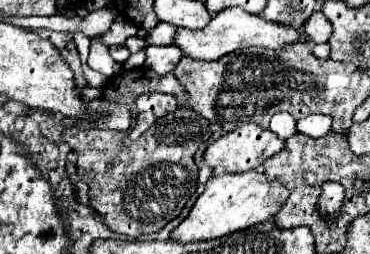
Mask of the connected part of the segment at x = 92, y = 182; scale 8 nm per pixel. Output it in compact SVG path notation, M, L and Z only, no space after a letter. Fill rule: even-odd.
M183 106L177 112L155 120L153 126L149 126L149 130L143 132L129 148L119 146L123 136L125 132L117 130L65 128L61 132L61 142L71 146L71 150L77 154L77 174L89 186L89 204L101 216L103 224L113 232L137 238L141 234L153 234L161 230L169 220L179 216L197 186L197 166L193 162L193 154L203 142L209 140L211 130L205 118Z

